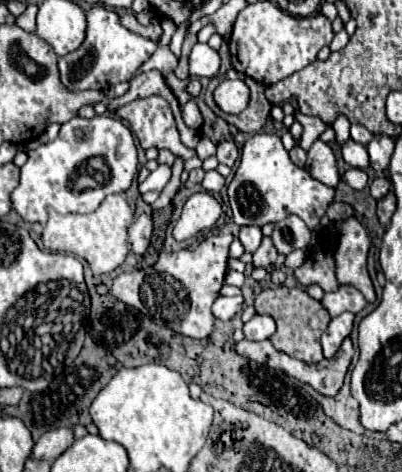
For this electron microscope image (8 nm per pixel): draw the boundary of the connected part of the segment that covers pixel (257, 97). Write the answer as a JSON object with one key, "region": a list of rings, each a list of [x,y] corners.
{"region":[[[233,68],[225,74],[225,78],[241,78],[241,80],[251,88],[249,106],[247,106],[241,114],[237,114],[237,116],[233,118],[233,120],[235,120],[233,124],[235,124],[241,132],[247,132],[247,134],[259,132],[259,130],[263,128],[269,112],[271,112],[271,104],[269,104],[269,100],[267,100],[265,94],[263,94],[263,88],[265,88],[265,86],[263,86],[261,82],[249,78],[247,74],[233,70]]]}

